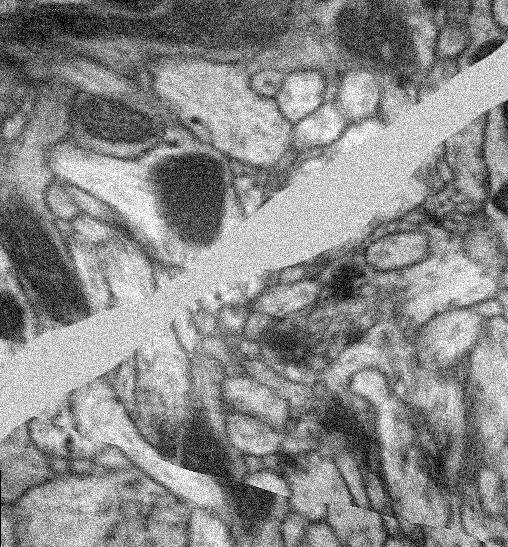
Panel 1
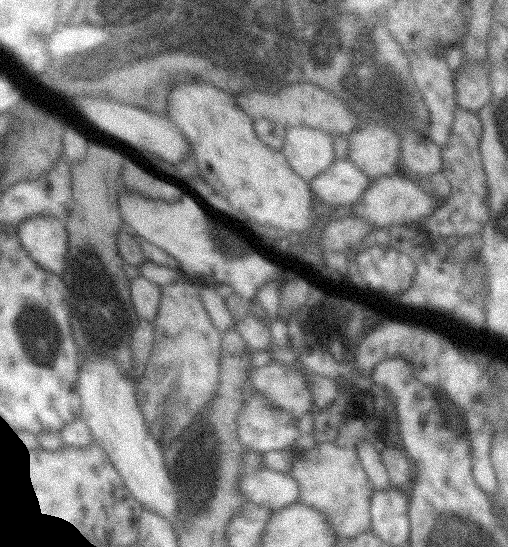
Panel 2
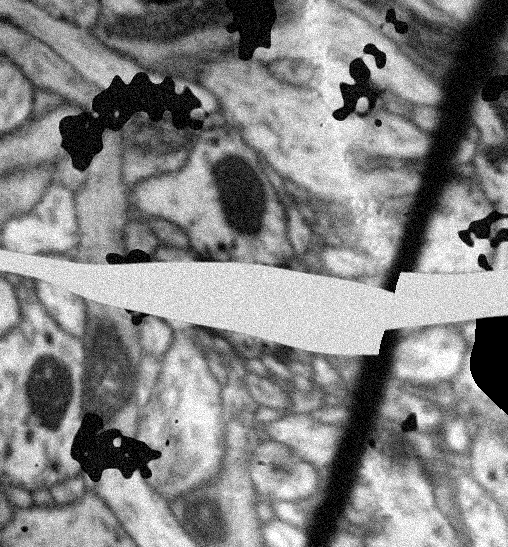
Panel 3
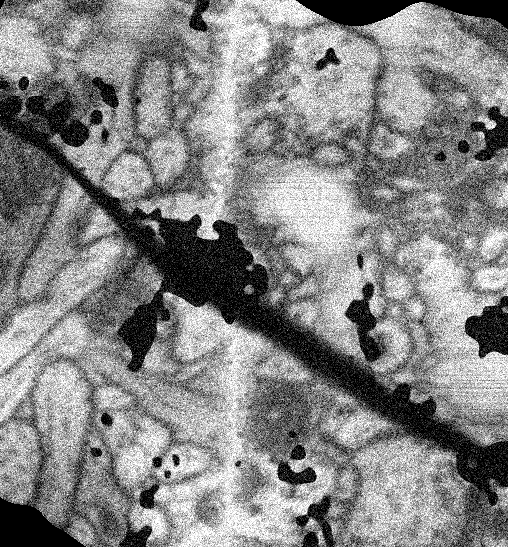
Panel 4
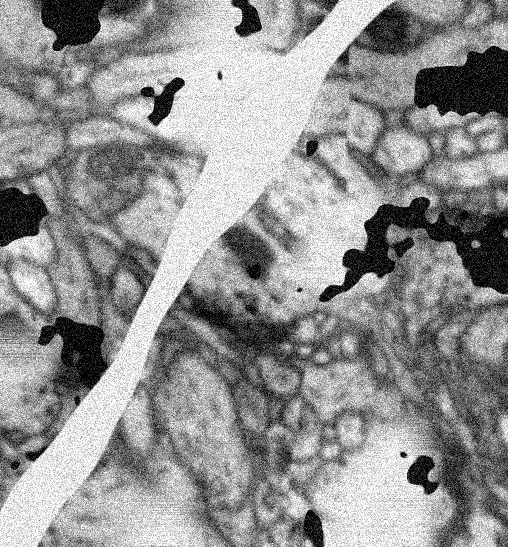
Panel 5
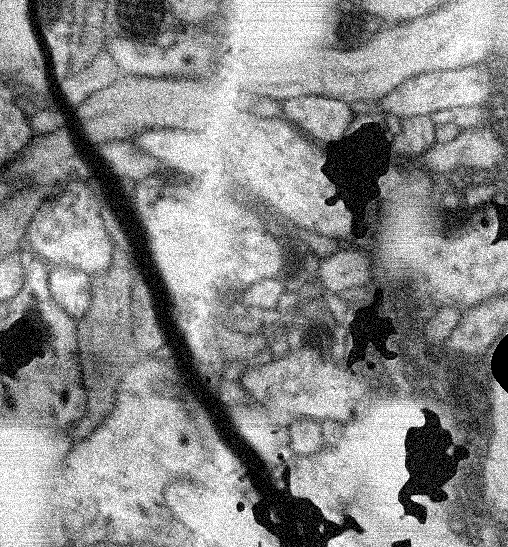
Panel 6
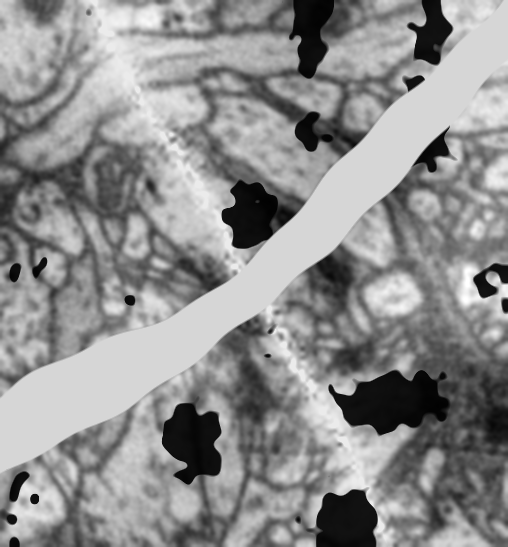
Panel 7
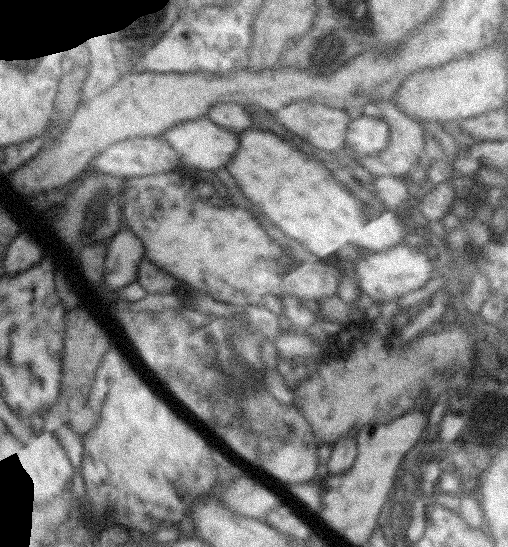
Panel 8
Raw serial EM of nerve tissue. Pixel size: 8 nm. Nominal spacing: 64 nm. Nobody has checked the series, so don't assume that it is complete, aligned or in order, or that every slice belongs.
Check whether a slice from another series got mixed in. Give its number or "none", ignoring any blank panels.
none

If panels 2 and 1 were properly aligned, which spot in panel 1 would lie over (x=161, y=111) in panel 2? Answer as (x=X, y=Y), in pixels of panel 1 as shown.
(x=147, y=82)

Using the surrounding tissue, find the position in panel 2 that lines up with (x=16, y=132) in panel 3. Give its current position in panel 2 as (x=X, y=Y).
(x=18, y=108)

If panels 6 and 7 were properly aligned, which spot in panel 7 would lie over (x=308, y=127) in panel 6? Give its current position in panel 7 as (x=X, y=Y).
(x=290, y=105)

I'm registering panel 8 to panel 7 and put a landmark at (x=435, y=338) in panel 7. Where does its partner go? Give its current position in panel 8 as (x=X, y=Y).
(x=426, y=318)

